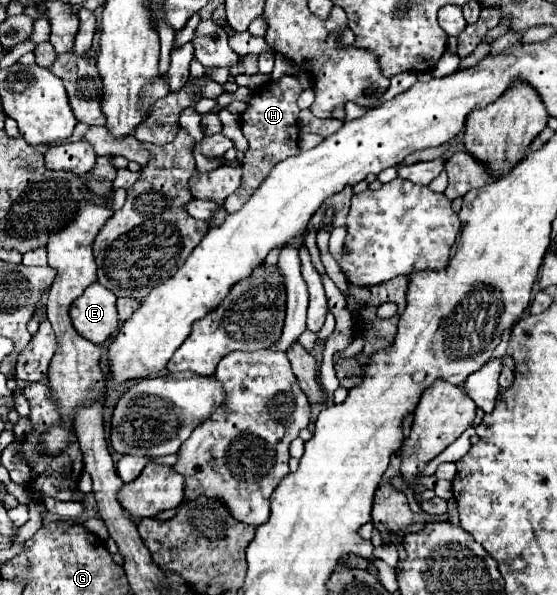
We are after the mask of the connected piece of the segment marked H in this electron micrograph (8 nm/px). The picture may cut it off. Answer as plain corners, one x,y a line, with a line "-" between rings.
283,76
277,82
269,82
263,88
255,90
249,108
241,114
241,128
243,136
249,140
249,150
245,152
243,160
243,182
242,185
225,200
225,210
227,212
237,212
245,200
257,190
257,186
263,182
263,178
271,172
271,168
299,152
297,146
297,120
299,120
299,108
297,108
297,98
303,92
295,76

